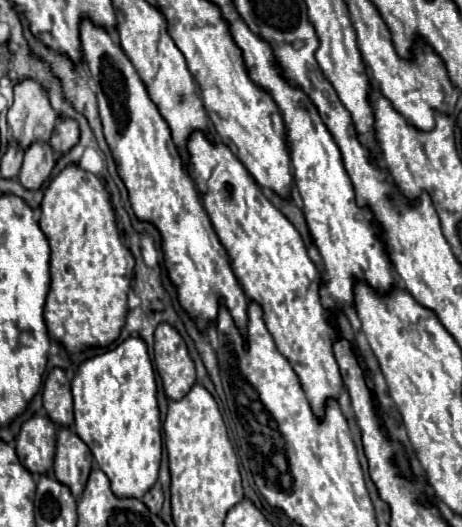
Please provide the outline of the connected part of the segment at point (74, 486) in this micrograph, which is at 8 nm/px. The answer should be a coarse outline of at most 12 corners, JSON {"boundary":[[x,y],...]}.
{"boundary":[[57,429],[53,475],[75,497],[93,469],[89,447]]}

